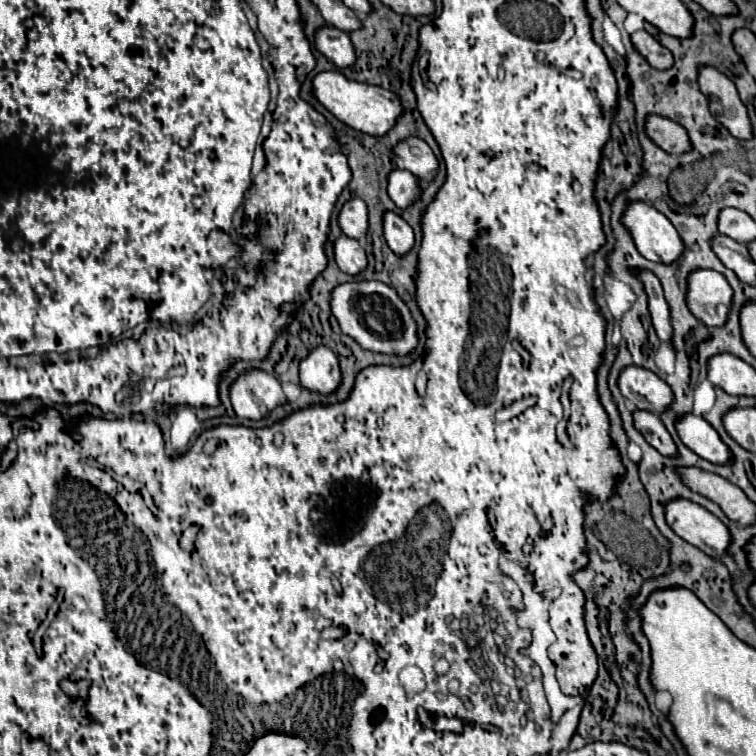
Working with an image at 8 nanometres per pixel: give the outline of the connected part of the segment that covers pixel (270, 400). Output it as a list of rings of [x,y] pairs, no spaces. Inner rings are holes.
[[[251,370],[233,382],[231,404],[239,418],[261,420],[277,406],[287,404],[287,396],[277,378],[263,370]]]

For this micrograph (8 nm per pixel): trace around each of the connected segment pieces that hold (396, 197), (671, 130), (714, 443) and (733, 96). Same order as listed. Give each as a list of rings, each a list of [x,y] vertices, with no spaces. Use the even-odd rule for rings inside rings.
[[[397,170],[389,174],[389,196],[401,210],[415,204],[415,200],[421,198],[421,192],[423,190],[419,186],[419,180],[411,172]]]
[[[649,116],[645,130],[647,130],[647,136],[657,146],[661,146],[665,152],[669,152],[673,156],[679,156],[679,154],[685,154],[691,150],[691,140],[689,140],[687,130],[669,118]]]
[[[685,414],[677,422],[677,432],[681,440],[701,458],[713,462],[713,464],[731,464],[733,454],[729,446],[719,438],[715,428],[705,422],[701,416]]]
[[[701,68],[699,88],[709,96],[713,116],[739,140],[753,138],[753,126],[745,104],[741,102],[735,84],[715,68]]]

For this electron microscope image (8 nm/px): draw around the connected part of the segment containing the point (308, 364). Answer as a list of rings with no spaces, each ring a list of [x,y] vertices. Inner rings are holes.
[[[315,348],[303,362],[301,362],[301,384],[319,394],[333,394],[341,386],[341,370],[339,360],[329,348]]]

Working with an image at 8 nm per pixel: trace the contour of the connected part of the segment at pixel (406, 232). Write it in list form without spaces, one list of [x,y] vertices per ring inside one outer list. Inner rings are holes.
[[[385,212],[383,216],[383,230],[385,230],[385,238],[389,248],[397,254],[397,256],[407,256],[415,244],[415,234],[413,228],[399,216],[393,212]]]

